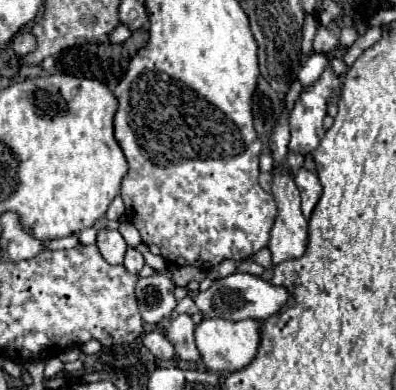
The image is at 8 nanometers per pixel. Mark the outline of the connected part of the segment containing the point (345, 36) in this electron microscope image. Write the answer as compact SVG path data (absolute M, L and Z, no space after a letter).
M354 26L342 28L342 32L340 32L340 44L342 44L344 48L350 48L356 38L358 38L358 30L356 30Z

